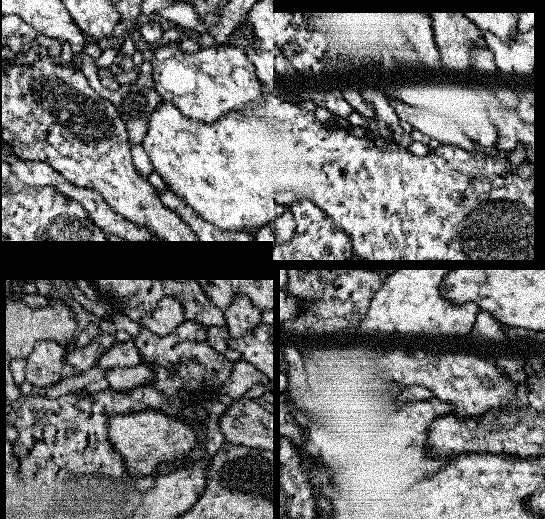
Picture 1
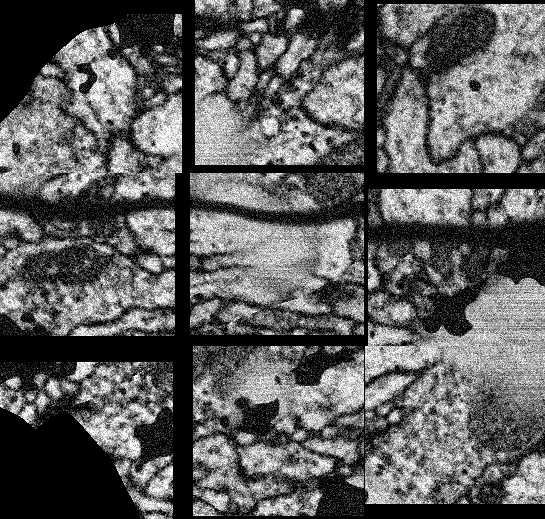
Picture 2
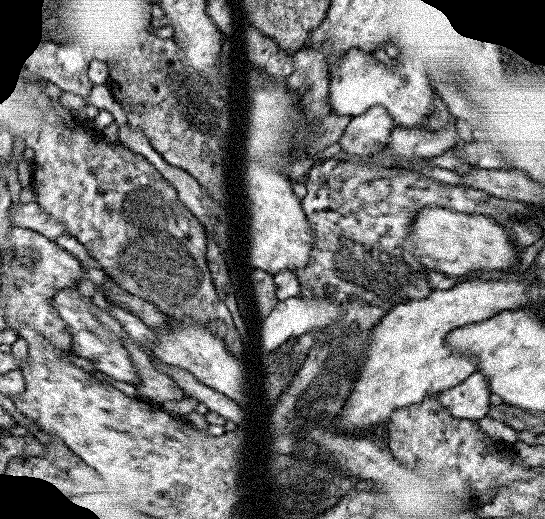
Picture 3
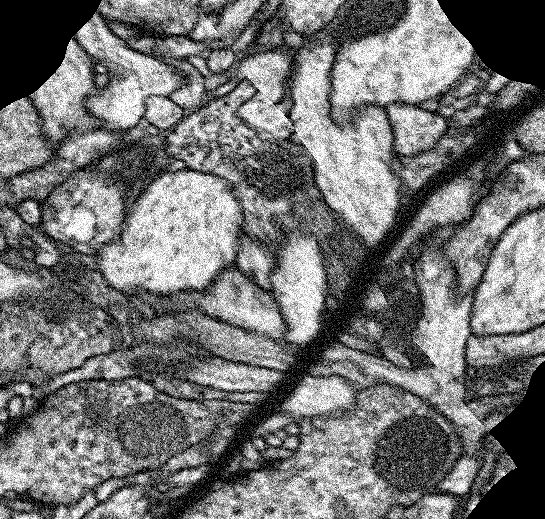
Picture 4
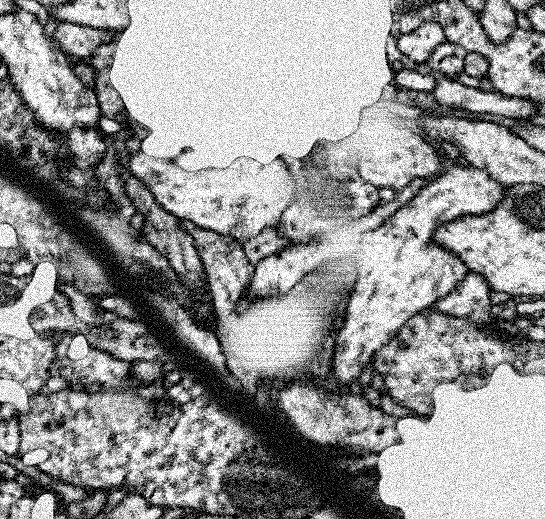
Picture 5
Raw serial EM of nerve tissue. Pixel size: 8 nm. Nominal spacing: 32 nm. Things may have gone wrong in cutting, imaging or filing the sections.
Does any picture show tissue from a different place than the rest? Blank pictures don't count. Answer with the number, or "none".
none

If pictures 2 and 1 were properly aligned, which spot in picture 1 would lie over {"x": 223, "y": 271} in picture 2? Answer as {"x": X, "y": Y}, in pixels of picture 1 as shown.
{"x": 178, "y": 217}

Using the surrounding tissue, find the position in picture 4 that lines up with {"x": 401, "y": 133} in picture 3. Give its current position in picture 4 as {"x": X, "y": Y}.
{"x": 176, "y": 94}

